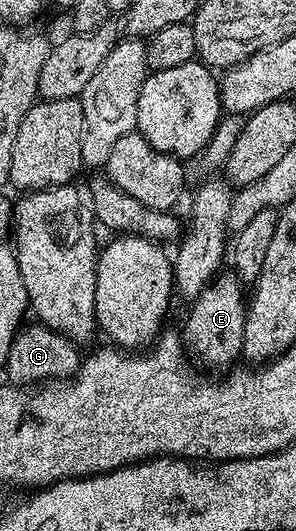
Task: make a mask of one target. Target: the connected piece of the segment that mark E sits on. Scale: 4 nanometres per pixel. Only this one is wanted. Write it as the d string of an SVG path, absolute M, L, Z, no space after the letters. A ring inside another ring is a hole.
M220 271L204 287L204 291L193 298L190 314L186 317L186 327L181 328L186 352L199 366L210 371L226 371L242 357L244 343L244 319L247 298L242 297L244 286L233 271ZM234 361L234 362L233 362ZM202 364L202 365L201 365ZM210 368L210 369L209 369Z

